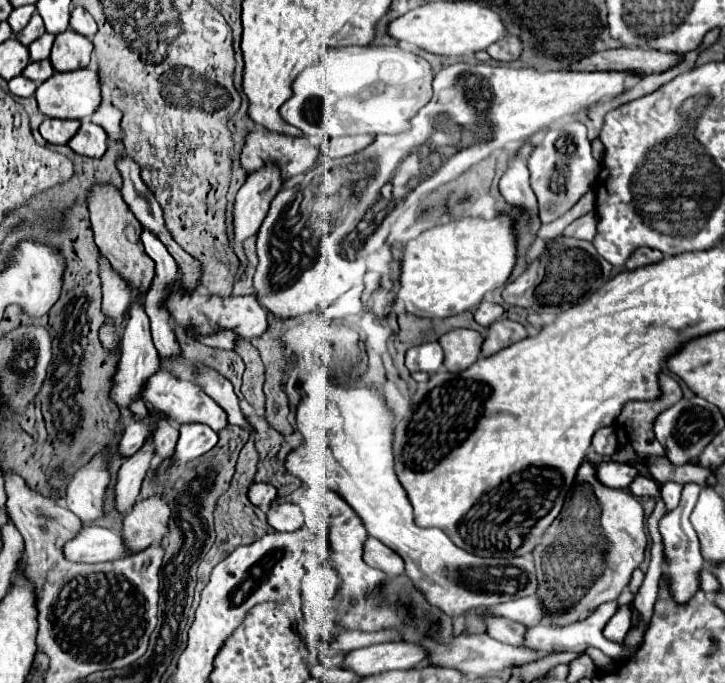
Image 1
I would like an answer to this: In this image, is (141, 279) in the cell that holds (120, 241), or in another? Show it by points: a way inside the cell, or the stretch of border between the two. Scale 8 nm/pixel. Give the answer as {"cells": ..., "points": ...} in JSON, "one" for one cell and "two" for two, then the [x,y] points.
{"cells":"one","points":[[136,276]]}

